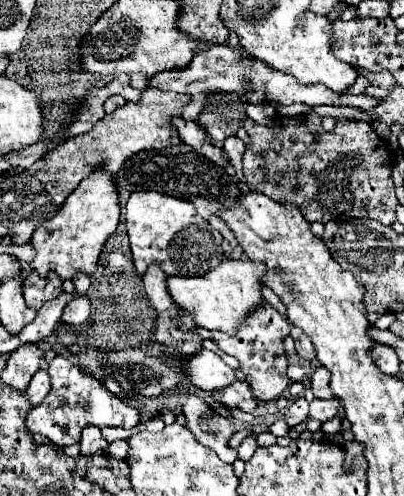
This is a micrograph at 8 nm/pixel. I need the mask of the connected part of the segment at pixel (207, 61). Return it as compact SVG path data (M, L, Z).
M227 44L211 46L209 50L203 52L203 58L199 58L199 54L195 54L191 64L185 70L159 72L159 74L151 76L151 80L147 80L147 82L151 88L191 96L191 104L187 104L187 108L183 108L183 120L195 120L197 114L203 110L207 96L215 90L231 92L237 96L247 96L247 92L241 90L247 82L251 82L253 88L263 88L267 94L267 102L279 102L279 104L297 104L299 102L299 104L307 104L307 106L353 106L353 108L361 108L361 110L369 110L375 104L381 104L379 98L371 98L367 94L361 94L361 96L341 94L339 96L337 92L331 92L323 84L309 84L309 86L299 84L295 78L291 78L283 72L275 72L273 68L265 66L263 62L259 62L255 58L243 58L243 52L239 48L229 48Z

